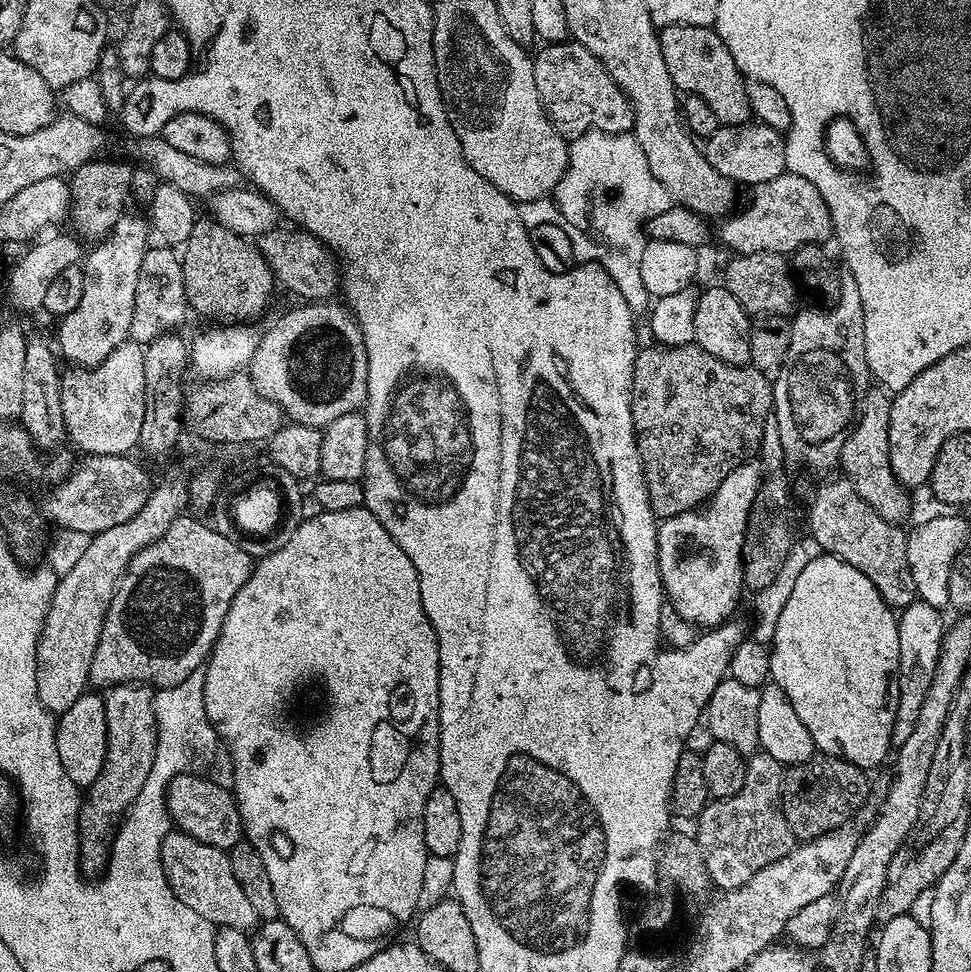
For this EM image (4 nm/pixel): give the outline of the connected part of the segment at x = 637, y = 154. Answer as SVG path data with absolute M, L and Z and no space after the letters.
M593 130L569 143L568 168L552 195L520 204L519 210L529 229L542 226L542 222L562 226L574 246L577 261L602 265L622 290L626 306L633 314L644 314L649 311L650 297L646 286L642 286L642 250L646 243L642 225L673 204L666 186L654 178L635 135Z

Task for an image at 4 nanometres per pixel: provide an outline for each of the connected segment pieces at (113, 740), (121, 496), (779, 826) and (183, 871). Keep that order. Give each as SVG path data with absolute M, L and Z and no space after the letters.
M113 684L103 693L103 698L106 714L106 758L96 781L87 785L86 795L80 805L80 870L85 874L100 874L107 868L118 818L123 817L134 798L138 798L138 793L142 791L142 785L150 775L150 765L154 763L154 750L158 742L154 718L154 692L149 685Z
M88 454L84 461L77 463L60 484L44 500L42 516L45 521L53 520L60 530L81 532L83 536L93 537L110 526L130 522L134 514L148 504L148 496L154 487L148 481L148 472L128 454Z
M762 750L751 753L747 761L746 782L742 782L742 790L730 798L709 799L694 824L696 841L702 846L702 858L706 858L708 877L720 890L750 882L754 874L766 870L772 862L786 858L794 847L790 822L786 822L782 806L785 765Z
M174 830L162 844L162 870L168 879L168 885L178 894L190 910L202 914L210 923L220 928L239 928L252 930L257 927L258 918L254 906L246 898L242 886L234 879L234 870L230 870L228 853L223 848L206 846L198 838L190 838L186 833Z

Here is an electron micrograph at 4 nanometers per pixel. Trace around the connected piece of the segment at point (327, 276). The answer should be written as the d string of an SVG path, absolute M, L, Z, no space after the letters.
M277 226L258 237L258 247L262 258L270 266L275 283L289 288L304 302L328 302L337 295L342 284L342 268L330 249L314 234L299 226Z

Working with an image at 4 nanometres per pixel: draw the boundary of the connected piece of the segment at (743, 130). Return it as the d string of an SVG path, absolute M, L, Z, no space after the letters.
M759 122L747 124L726 124L707 137L702 151L704 157L714 166L714 170L725 174L733 174L737 185L755 186L762 182L770 182L770 178L778 178L786 170L785 137L778 130Z

